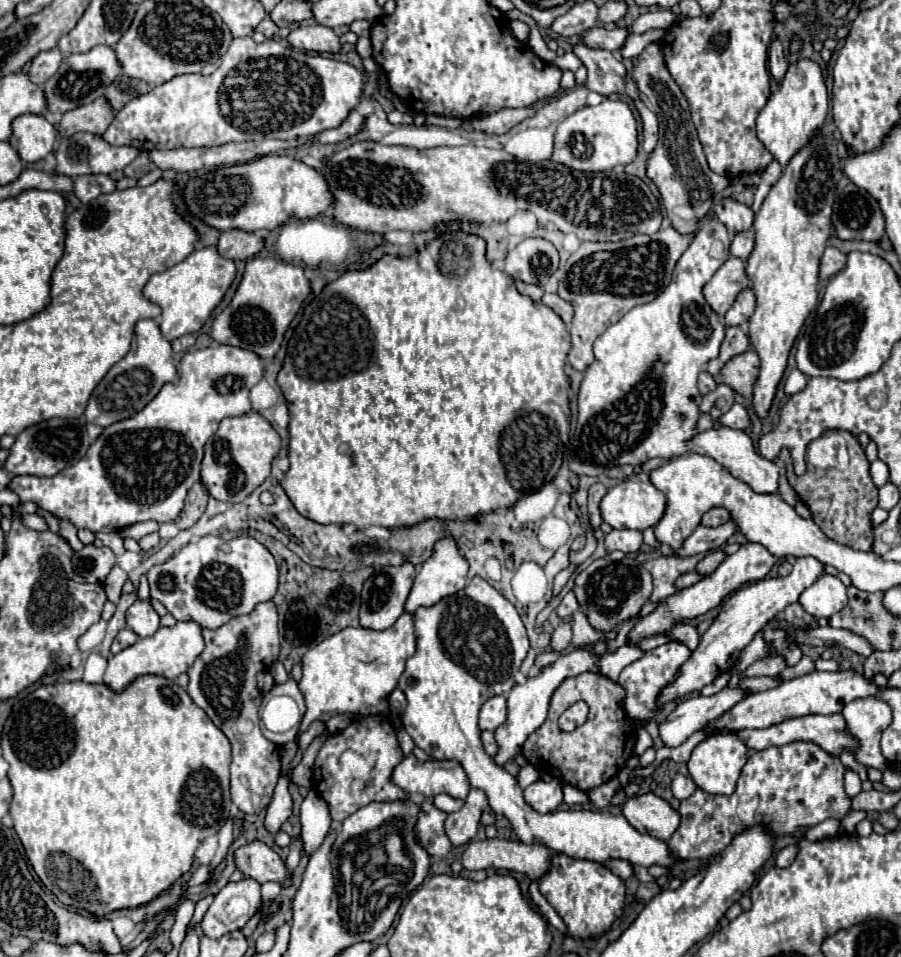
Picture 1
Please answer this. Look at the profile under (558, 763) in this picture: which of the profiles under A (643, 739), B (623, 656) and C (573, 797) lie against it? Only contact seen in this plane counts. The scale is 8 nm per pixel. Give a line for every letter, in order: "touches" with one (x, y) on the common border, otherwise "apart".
A: touches (635, 740)
B: touches (606, 676)
C: touches (575, 787)

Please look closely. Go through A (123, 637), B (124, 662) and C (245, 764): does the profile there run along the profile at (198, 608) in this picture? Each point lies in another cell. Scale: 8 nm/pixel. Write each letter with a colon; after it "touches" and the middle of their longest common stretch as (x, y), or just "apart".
A: apart
B: touches (193, 620)
C: touches (238, 615)

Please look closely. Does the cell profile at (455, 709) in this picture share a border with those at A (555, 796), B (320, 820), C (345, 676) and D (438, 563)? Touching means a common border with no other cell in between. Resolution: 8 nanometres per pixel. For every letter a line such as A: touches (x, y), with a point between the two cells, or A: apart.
A: touches (534, 808)
B: apart
C: touches (409, 655)
D: touches (442, 598)

